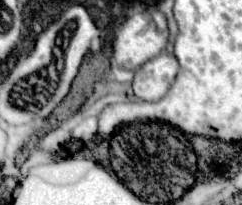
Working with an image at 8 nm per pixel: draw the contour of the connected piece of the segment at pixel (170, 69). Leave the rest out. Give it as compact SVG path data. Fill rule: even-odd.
M161 53L135 71L133 93L141 101L157 101L171 87L177 71L177 59L171 53Z

